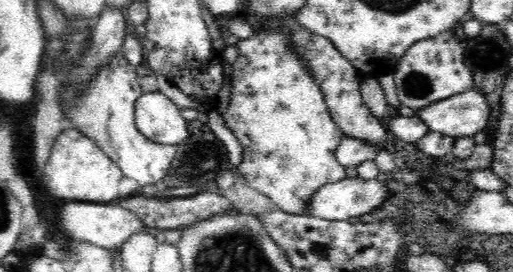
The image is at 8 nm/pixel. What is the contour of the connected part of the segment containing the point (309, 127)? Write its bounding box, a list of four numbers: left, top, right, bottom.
[223,29,346,215]

